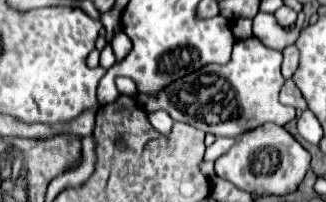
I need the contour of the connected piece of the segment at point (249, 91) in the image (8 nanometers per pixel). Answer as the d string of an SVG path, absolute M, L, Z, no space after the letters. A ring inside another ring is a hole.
M259 38L237 40L233 46L233 58L229 64L207 64L189 76L183 76L159 90L157 96L137 94L137 104L145 112L165 110L173 120L187 122L203 132L211 132L215 136L235 138L241 132L259 128L267 122L277 122L285 126L295 118L295 108L283 106L279 102L279 92L285 84L281 74L283 54L279 50L271 50L261 44Z

